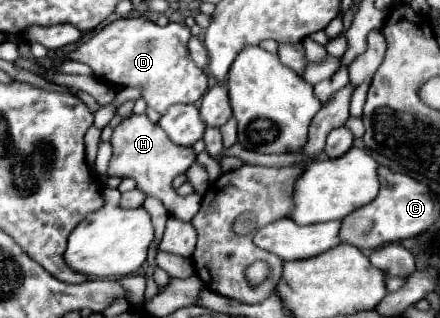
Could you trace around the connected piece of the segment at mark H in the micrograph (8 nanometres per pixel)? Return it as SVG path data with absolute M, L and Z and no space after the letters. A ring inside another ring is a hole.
M132 115L124 119L112 133L112 161L107 170L107 176L132 177L136 181L136 187L142 189L148 197L156 197L162 201L166 211L182 221L192 221L194 215L200 209L202 197L188 195L180 197L172 189L172 179L180 173L186 173L186 169L194 163L194 149L192 147L178 147L174 145L162 129L152 123L146 115Z

